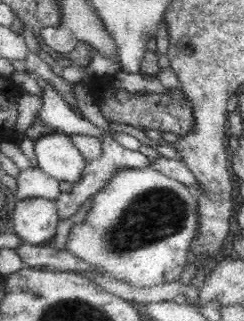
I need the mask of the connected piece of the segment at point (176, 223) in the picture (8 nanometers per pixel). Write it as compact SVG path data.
M125 167L125 169L115 171L111 175L111 179L105 181L105 185L92 197L91 209L89 209L85 219L70 228L65 250L75 256L75 258L89 264L89 271L109 276L109 278L123 282L130 287L151 289L151 287L159 287L159 285L165 285L179 279L179 276L183 273L185 263L187 263L189 243L191 243L195 231L197 231L197 202L195 202L195 197L193 197L187 186L181 185L179 182L167 178L149 167Z

